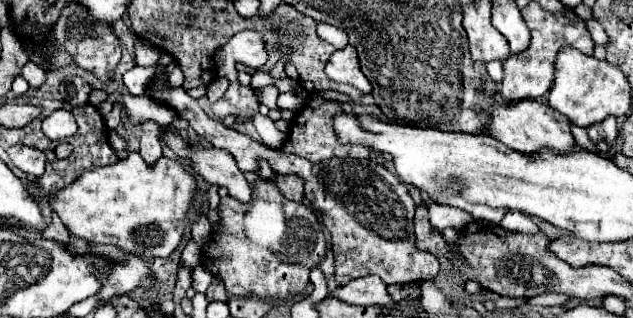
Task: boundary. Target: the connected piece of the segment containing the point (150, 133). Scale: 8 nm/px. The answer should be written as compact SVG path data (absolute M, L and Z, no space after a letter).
M146 122L140 126L142 138L140 138L140 156L146 160L146 164L154 166L158 158L162 156L162 144L160 144L160 128L156 128L154 122Z

